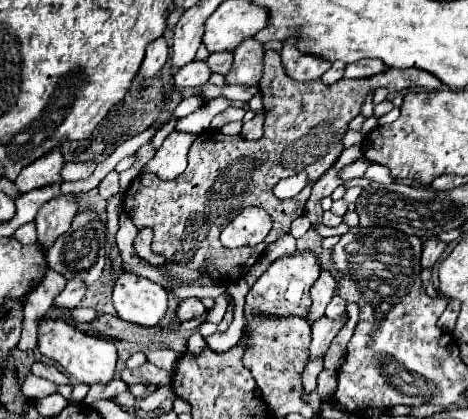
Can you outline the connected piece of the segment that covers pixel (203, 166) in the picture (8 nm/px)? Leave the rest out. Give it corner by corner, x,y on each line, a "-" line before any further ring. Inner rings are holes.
268,50
264,58
264,74
258,86
266,110
266,136
258,142
248,142
242,136
224,136
218,130
200,134
188,152
196,154
196,160
190,156
188,168
178,178
168,182
154,174
140,174
134,178
130,188
124,192
124,212
132,218
138,230
152,228
152,252
164,254
168,266
176,266
178,282
202,280
200,268
206,264
214,264
222,274
228,274
228,280
242,278
260,258
264,248
284,236
290,230
292,220
304,214
304,204
310,198
312,184
338,160
340,152
344,150
342,138
348,130
348,122
360,114
366,94
380,86
392,92
396,88
398,92
406,88
438,90
442,82
418,68
388,68
374,78
342,78
332,86
322,84
322,80
296,82
286,76
280,54
-
298,172
308,174
308,186
294,198
276,198
272,192
274,186
282,178
294,176
-
246,206
264,208
274,220
272,232
258,246
240,250
224,248
218,238
222,226
226,226
226,222

